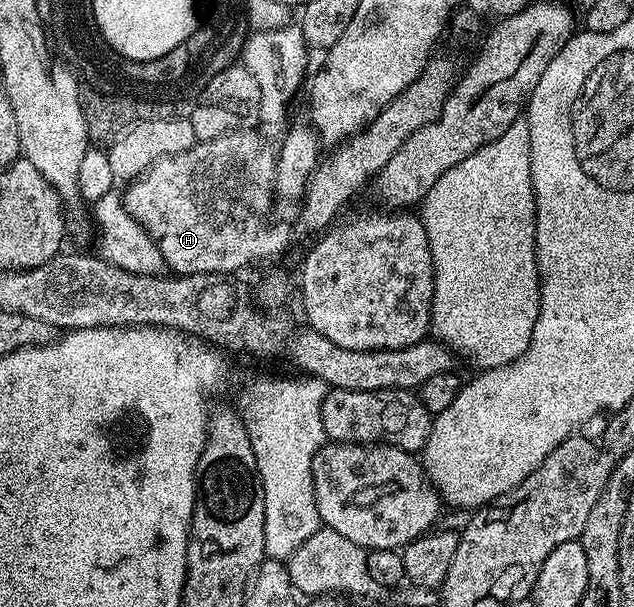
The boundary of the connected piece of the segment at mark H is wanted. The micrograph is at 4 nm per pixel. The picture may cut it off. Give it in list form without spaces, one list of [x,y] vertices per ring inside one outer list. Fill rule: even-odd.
[[[255,128],[239,129],[209,141],[202,141],[190,146],[186,151],[178,151],[178,155],[170,155],[166,159],[158,159],[141,177],[136,178],[123,190],[122,196],[126,211],[148,233],[150,239],[162,253],[165,266],[176,275],[198,275],[199,273],[222,273],[225,275],[239,274],[239,269],[252,265],[255,261],[266,261],[278,253],[284,253],[292,245],[292,229],[288,225],[275,225],[272,222],[272,201],[274,202],[274,182],[276,180],[277,150]]]

